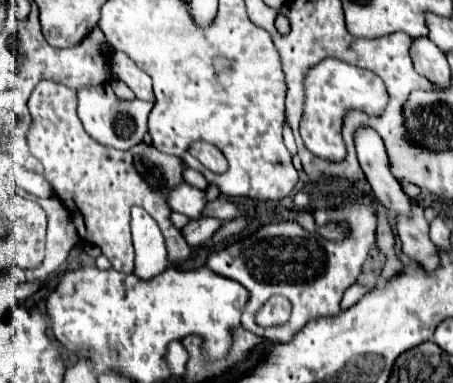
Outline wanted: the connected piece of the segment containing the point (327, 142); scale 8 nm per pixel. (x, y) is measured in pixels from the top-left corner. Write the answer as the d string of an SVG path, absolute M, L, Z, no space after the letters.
M325 59L305 73L305 107L301 117L301 139L305 147L327 161L343 161L347 155L341 127L349 111L363 111L367 115L381 115L387 107L389 95L383 81L365 69L353 67L339 59Z

